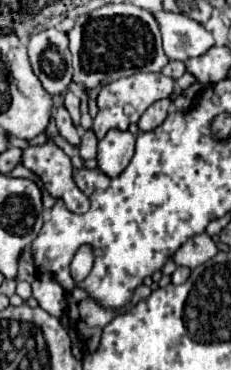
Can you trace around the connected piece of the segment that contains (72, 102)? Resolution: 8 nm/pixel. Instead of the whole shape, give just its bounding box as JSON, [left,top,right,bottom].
[63,91,81,125]

